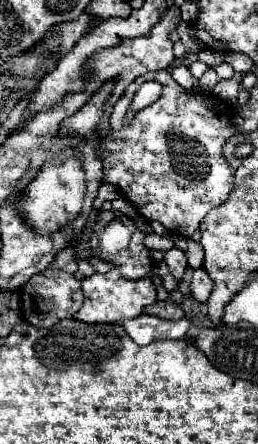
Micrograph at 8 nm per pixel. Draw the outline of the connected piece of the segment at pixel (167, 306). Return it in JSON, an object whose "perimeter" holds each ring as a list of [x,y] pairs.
{"perimeter":[[[165,300],[165,302],[155,302],[155,304],[147,306],[143,312],[145,312],[145,314],[159,316],[159,318],[167,318],[167,320],[179,320],[179,318],[183,318],[181,306],[169,302],[169,300]]]}

